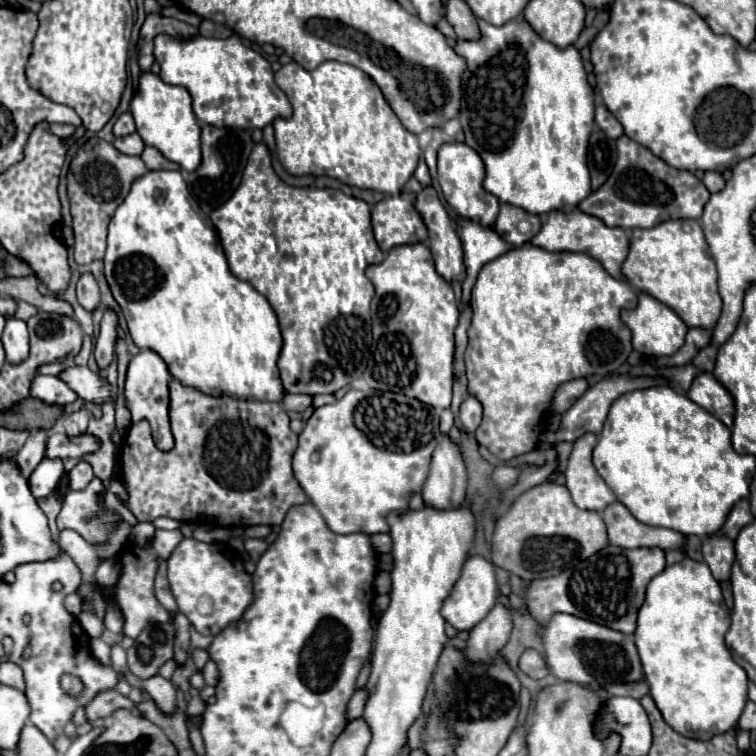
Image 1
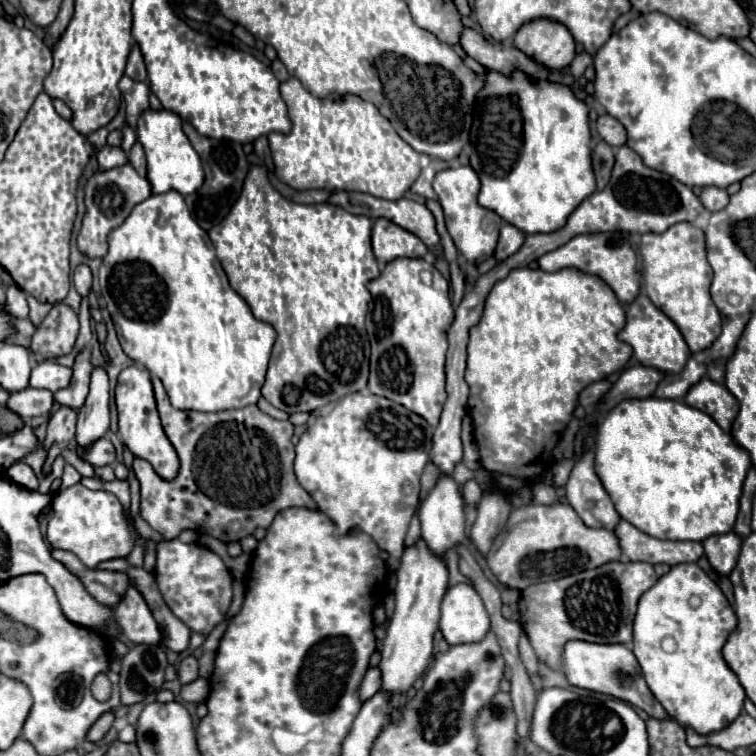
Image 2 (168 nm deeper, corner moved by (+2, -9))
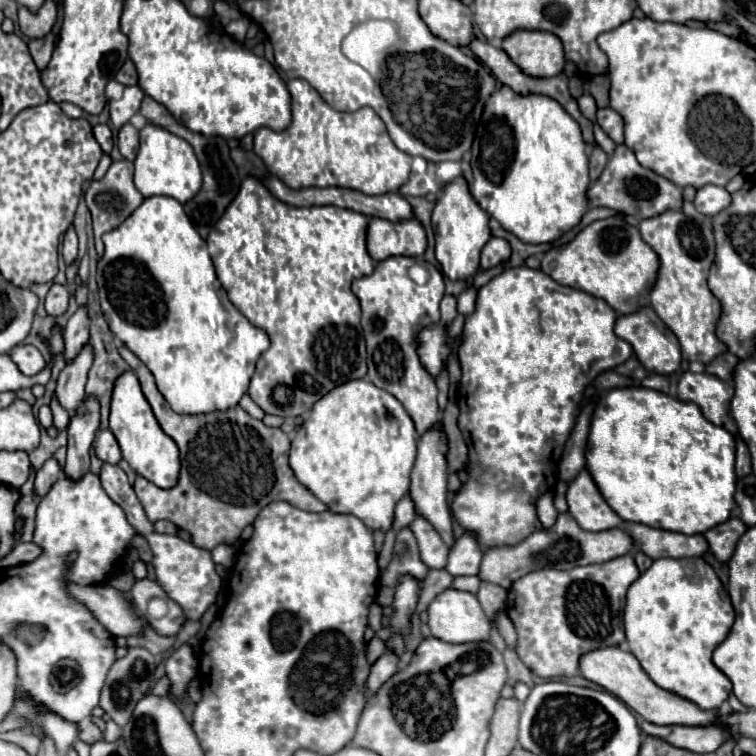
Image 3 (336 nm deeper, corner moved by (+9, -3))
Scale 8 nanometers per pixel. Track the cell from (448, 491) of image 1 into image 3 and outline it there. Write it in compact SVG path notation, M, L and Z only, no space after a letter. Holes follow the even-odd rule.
M418 514L410 528L418 540L422 562L428 568L444 568L448 564L448 546L442 542L440 534L436 534L434 526L422 514Z

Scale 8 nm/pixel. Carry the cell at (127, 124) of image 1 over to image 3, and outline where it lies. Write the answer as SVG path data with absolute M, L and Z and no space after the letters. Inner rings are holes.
M98 124L98 126L94 126L94 136L96 136L100 148L102 148L106 154L110 154L110 150L112 150L112 146L114 146L114 140L112 140L112 130L108 128L108 124Z

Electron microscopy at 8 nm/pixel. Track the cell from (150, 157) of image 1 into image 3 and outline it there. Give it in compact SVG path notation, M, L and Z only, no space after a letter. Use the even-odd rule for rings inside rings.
M126 124L120 134L118 134L118 148L120 148L120 154L134 162L136 158L136 152L138 152L138 130L132 126L132 124Z

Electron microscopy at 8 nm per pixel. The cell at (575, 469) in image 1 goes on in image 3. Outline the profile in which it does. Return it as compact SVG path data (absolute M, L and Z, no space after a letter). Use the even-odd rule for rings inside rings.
M584 468L576 478L568 482L568 512L574 516L580 528L588 532L600 532L622 526L622 518L604 502L590 472Z

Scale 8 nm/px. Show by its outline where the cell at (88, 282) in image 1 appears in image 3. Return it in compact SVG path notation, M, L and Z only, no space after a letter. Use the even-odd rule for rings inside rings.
M72 226L66 230L64 242L62 242L62 256L64 256L66 264L72 264L76 260L76 256L78 256L78 236L76 236Z

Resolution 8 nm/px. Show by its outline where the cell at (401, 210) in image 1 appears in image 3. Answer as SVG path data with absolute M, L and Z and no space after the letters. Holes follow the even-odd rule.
M384 218L370 220L368 252L374 260L386 260L390 256L422 256L424 250L426 232L416 218L406 222L390 222Z

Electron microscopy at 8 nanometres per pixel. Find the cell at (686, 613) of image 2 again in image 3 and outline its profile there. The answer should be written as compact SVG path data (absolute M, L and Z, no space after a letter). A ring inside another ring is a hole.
M660 558L628 588L624 628L630 652L656 686L694 702L702 710L722 708L732 692L728 676L712 662L712 652L726 638L732 622L730 596L702 558Z

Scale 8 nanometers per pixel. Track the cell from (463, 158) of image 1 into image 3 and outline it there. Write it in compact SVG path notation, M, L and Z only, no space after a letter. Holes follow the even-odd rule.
M458 176L444 186L432 212L432 228L436 234L436 260L450 280L466 280L478 272L480 252L492 236L488 220L488 214L470 196L464 176Z

